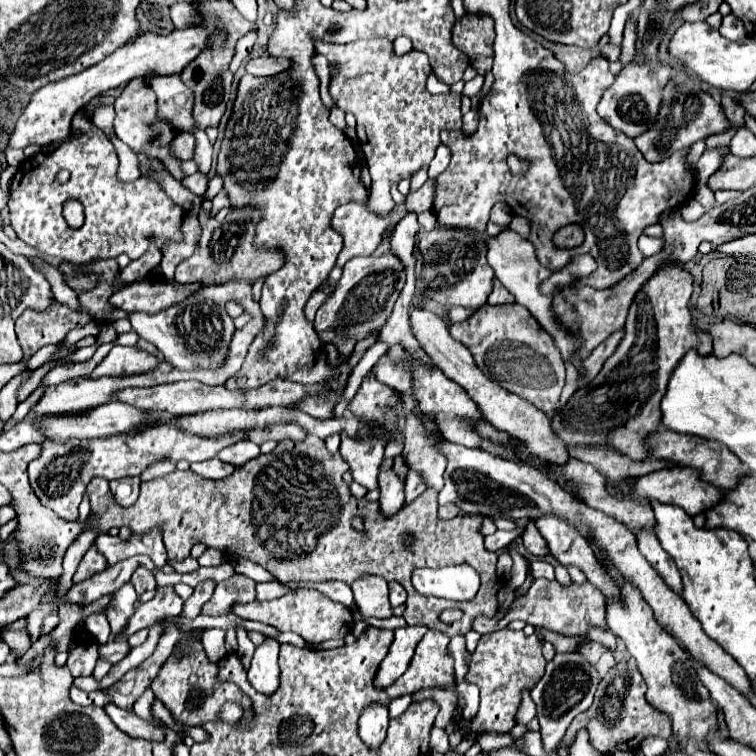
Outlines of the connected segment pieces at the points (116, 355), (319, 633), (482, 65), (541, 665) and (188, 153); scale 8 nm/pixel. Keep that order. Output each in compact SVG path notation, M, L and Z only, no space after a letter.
M113 346L103 362L93 370L91 376L101 374L141 374L141 370L153 370L157 358L137 346Z
M301 590L301 592L293 592L293 594L285 594L281 598L275 598L271 602L249 602L249 604L237 604L233 610L233 614L245 618L245 620L255 620L255 622L263 622L269 624L273 628L277 628L279 632L295 632L299 634L303 640L319 644L323 640L331 640L331 638L345 638L351 628L353 628L353 618L347 606L329 600L325 594L317 592L317 590Z
M465 16L455 24L453 44L469 54L477 74L487 74L493 66L493 40L495 30L489 16Z
M495 630L481 636L473 654L467 682L477 684L481 692L481 706L471 720L473 734L481 732L511 732L517 724L517 710L521 706L521 692L531 690L545 674L547 660L541 654L541 642L537 636L525 636L523 630Z
M181 132L175 140L173 140L173 150L179 158L183 160L193 160L195 154L195 138L189 132Z

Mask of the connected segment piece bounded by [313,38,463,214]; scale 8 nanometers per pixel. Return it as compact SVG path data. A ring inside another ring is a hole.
M377 38L377 40L357 40L351 44L331 44L325 40L313 40L313 46L317 52L321 52L327 60L337 62L337 78L331 78L329 84L329 94L341 110L355 114L357 118L357 136L361 142L361 150L367 158L367 166L373 178L371 184L371 194L369 194L369 208L387 214L393 210L395 202L389 194L391 184L411 178L421 166L429 164L435 156L437 146L441 144L441 130L459 130L461 128L461 94L457 92L447 92L447 94L429 94L425 88L427 74L431 72L427 54L421 54L417 50L411 50L405 56L395 56L391 54L391 40L387 38Z

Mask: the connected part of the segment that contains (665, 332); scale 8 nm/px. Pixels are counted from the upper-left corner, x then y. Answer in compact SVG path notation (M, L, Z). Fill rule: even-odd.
M665 266L661 274L655 274L641 288L631 304L621 346L605 362L603 370L591 382L583 384L567 406L555 414L553 430L561 442L567 446L611 444L633 460L649 458L645 440L661 424L659 404L673 368L689 350L697 350L701 356L713 352L709 334L693 330L695 320L689 312L691 284L693 278L683 266L681 270L677 270L677 266Z

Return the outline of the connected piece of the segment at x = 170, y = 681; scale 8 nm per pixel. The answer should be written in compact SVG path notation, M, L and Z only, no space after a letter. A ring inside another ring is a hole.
M185 636L179 638L179 642L175 644L171 656L163 662L157 678L151 682L151 690L157 698L161 698L161 702L169 704L169 710L173 710L173 716L181 722L189 722L189 726L199 726L205 720L213 720L217 718L221 706L225 700L239 700L235 684L229 682L219 682L217 680L217 672L219 666L217 662L211 662L203 650L201 640L193 640L189 644L189 654L181 656L181 644L185 642Z

